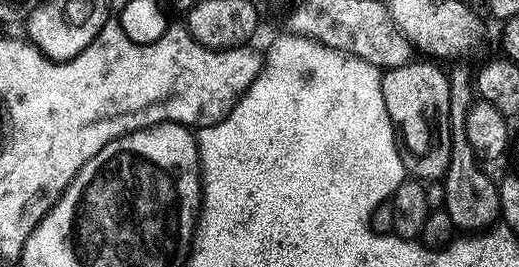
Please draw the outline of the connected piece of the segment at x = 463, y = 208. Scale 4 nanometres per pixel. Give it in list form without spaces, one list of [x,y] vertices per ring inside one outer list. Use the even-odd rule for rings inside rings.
[[[463,74],[450,75],[451,95],[449,96],[449,120],[451,121],[451,163],[442,178],[445,188],[445,209],[453,220],[456,231],[486,232],[500,221],[499,187],[482,170],[473,148],[465,136],[465,116],[473,101],[473,86]]]

